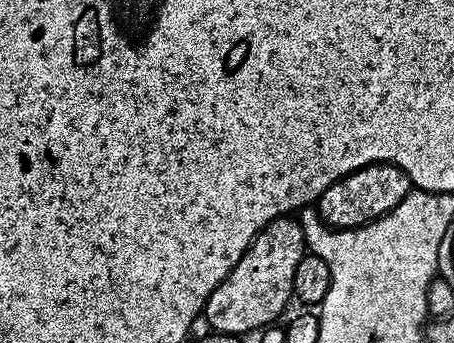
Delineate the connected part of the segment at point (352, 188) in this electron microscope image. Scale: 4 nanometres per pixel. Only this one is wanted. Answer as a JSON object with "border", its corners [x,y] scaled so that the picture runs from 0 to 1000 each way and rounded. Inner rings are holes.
{"border":[[[817,472],[795,496],[771,501],[762,516],[747,519],[700,580],[705,641],[742,671],[778,671],[784,659],[802,659],[826,636],[855,624],[912,545],[899,522],[899,504],[870,484],[866,472]]]}

